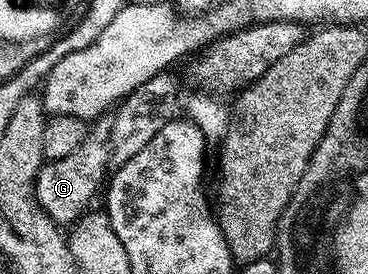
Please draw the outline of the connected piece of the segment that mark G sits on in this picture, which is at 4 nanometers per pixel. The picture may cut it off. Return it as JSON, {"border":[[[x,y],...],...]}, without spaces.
{"border":[[[108,115],[97,117],[91,122],[87,137],[80,146],[70,151],[68,155],[45,160],[41,165],[36,176],[36,198],[42,211],[46,211],[46,215],[57,225],[68,227],[79,221],[85,210],[91,206],[88,204],[91,203],[92,196],[99,189],[101,192],[102,182],[110,171],[108,140],[111,134],[112,117]]]}

